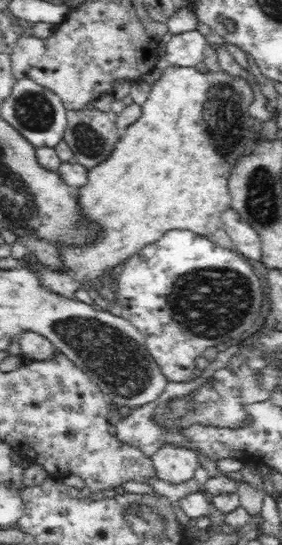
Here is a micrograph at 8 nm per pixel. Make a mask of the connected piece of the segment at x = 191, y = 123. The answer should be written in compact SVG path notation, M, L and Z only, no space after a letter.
M163 65L163 73L152 85L148 99L141 105L141 116L122 133L110 157L88 170L86 185L76 190L82 218L101 227L101 234L89 246L60 247L65 265L61 272L50 270L33 260L23 265L38 273L41 285L60 296L74 297L74 291L84 289L82 283L90 281L100 287L98 277L118 263L136 255L143 247L158 241L167 231L188 230L209 236L221 227L222 213L231 207L228 193L228 173L232 163L228 155L236 151L236 161L251 145L253 118L248 107L254 101L255 89L238 76L224 71L200 72L195 66Z

